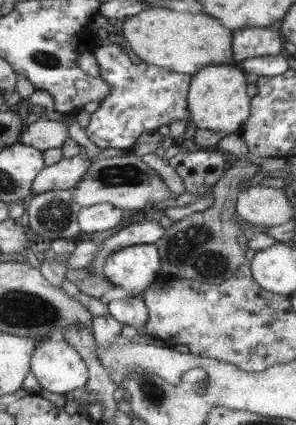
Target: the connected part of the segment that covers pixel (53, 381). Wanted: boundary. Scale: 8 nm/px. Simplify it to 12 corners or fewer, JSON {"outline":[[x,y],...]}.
{"outline":[[44,338],[31,369],[42,388],[68,395],[87,383],[82,355]]}

